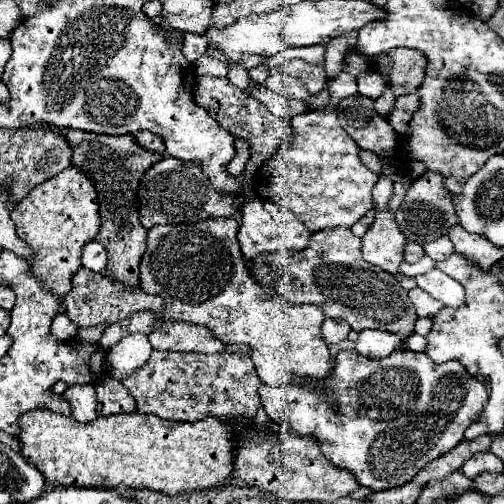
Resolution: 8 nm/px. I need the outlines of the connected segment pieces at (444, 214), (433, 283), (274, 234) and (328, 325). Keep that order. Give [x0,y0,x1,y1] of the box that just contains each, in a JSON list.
[[396,172,458,244],[416,268,466,308],[238,200,312,260],[322,318,352,344]]

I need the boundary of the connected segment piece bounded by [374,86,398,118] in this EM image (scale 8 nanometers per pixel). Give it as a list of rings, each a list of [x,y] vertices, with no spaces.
[[[386,86],[386,88],[384,88],[384,94],[374,100],[376,112],[380,112],[380,116],[388,118],[388,114],[392,114],[392,106],[394,106],[396,98],[398,98],[398,96],[392,94],[392,86]]]

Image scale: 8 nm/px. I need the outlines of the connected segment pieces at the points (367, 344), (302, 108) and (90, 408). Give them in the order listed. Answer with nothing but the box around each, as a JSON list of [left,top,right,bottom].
[[354,330,402,358],[246,84,308,118],[64,384,96,422]]

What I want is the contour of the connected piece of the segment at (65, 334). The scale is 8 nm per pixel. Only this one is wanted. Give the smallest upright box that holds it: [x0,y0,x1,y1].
[51,313,77,340]

